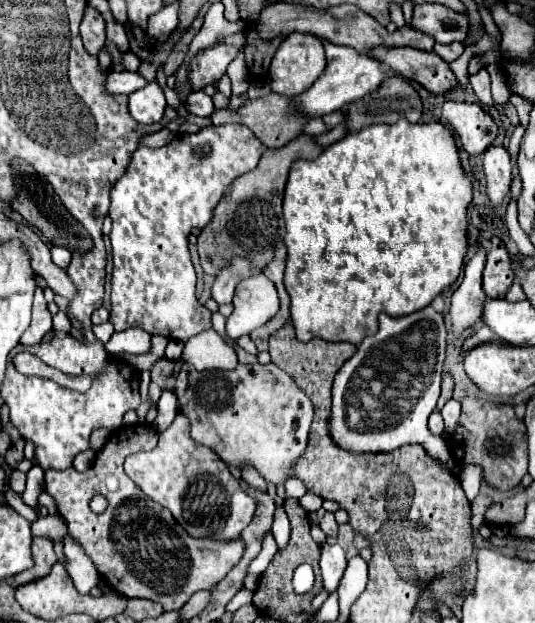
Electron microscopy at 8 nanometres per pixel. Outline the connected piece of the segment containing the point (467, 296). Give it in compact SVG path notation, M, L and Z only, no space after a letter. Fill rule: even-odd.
M480 248L476 256L464 268L464 282L452 294L450 318L452 318L452 338L458 338L466 328L474 326L484 312L486 294L482 290L482 270L486 262L486 252Z

